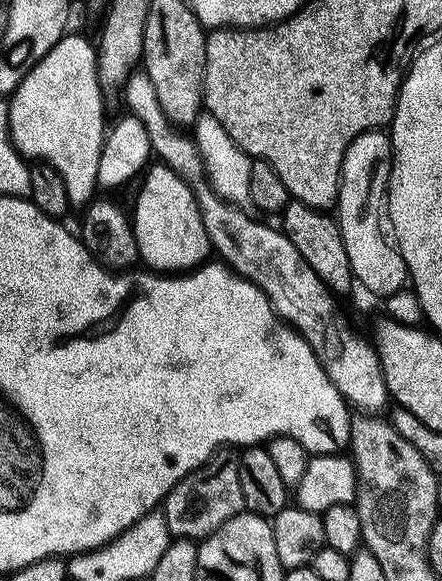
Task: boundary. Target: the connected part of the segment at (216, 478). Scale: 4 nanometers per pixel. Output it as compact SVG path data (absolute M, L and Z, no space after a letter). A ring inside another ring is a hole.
M223 450L214 455L203 468L182 480L166 496L164 515L172 537L201 542L216 534L220 526L246 512L244 486L240 486L240 460Z

